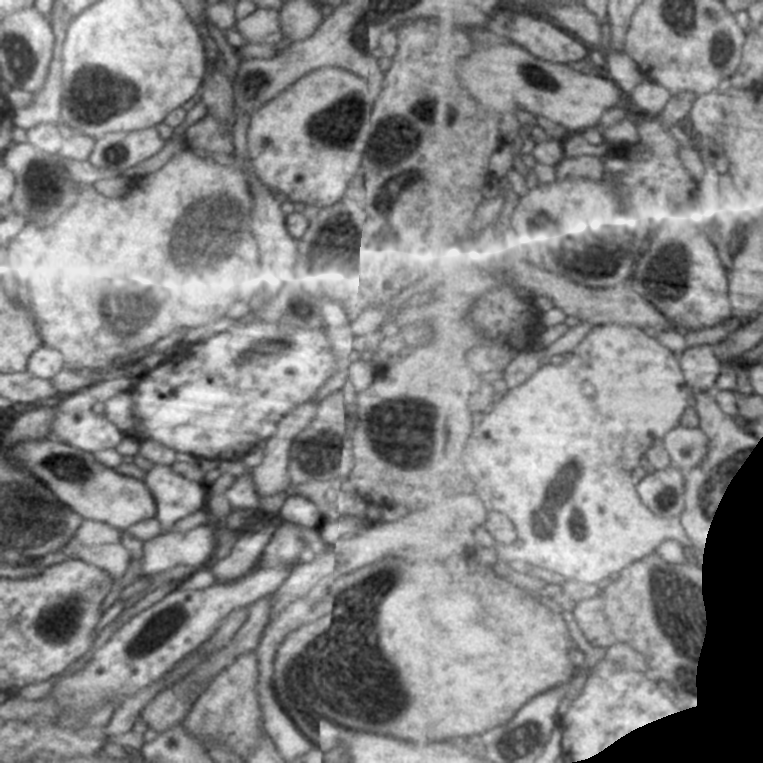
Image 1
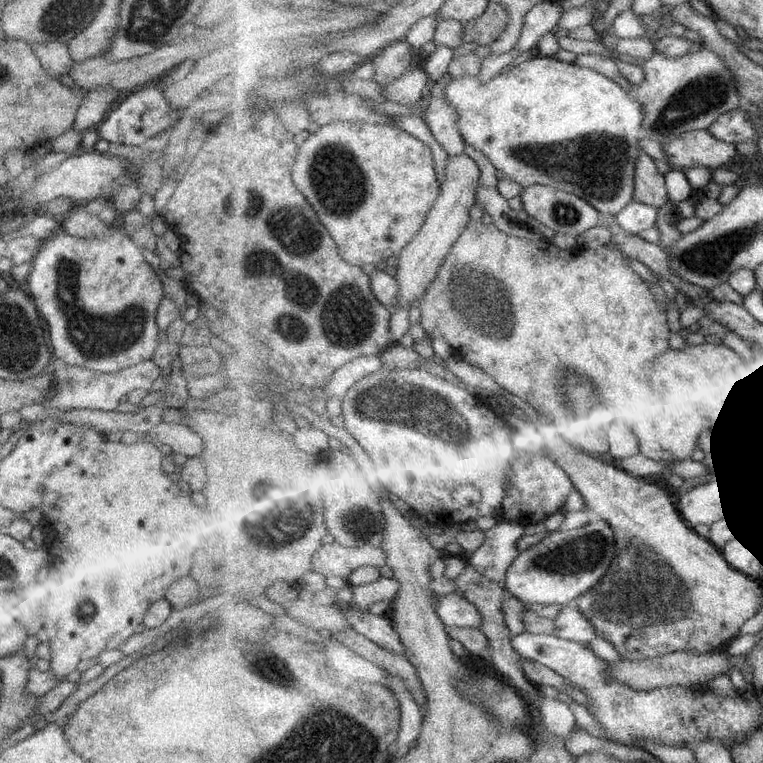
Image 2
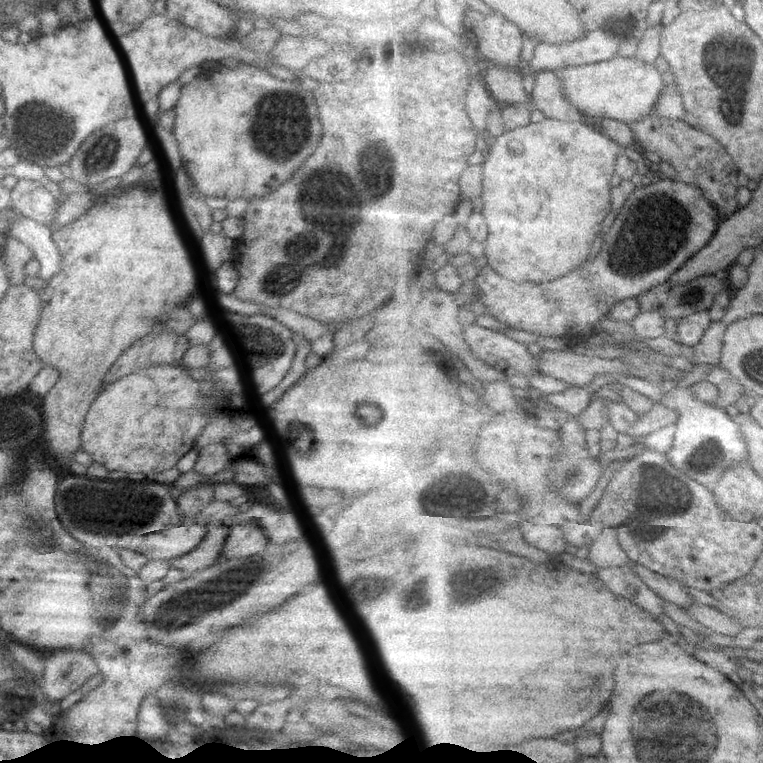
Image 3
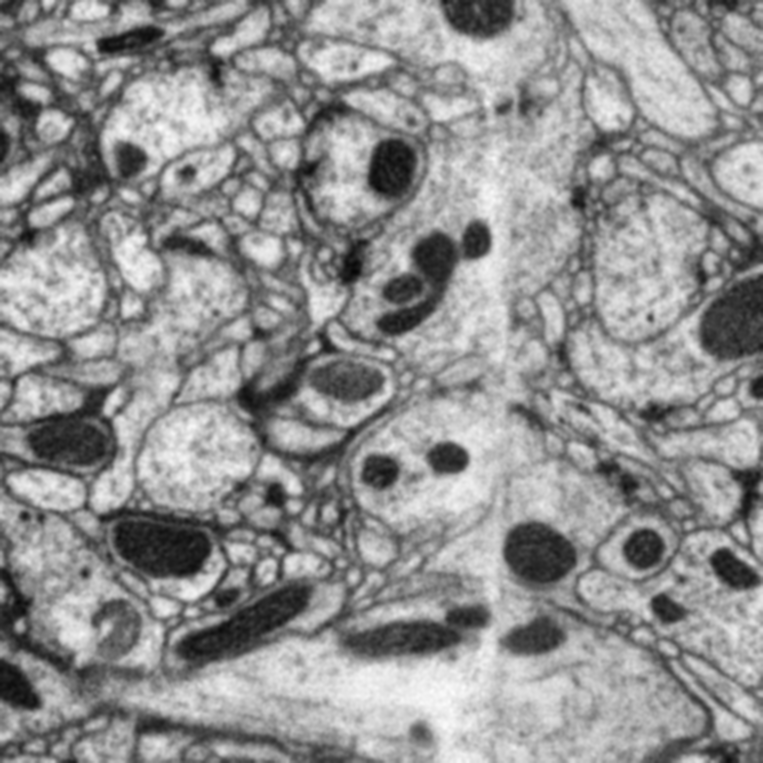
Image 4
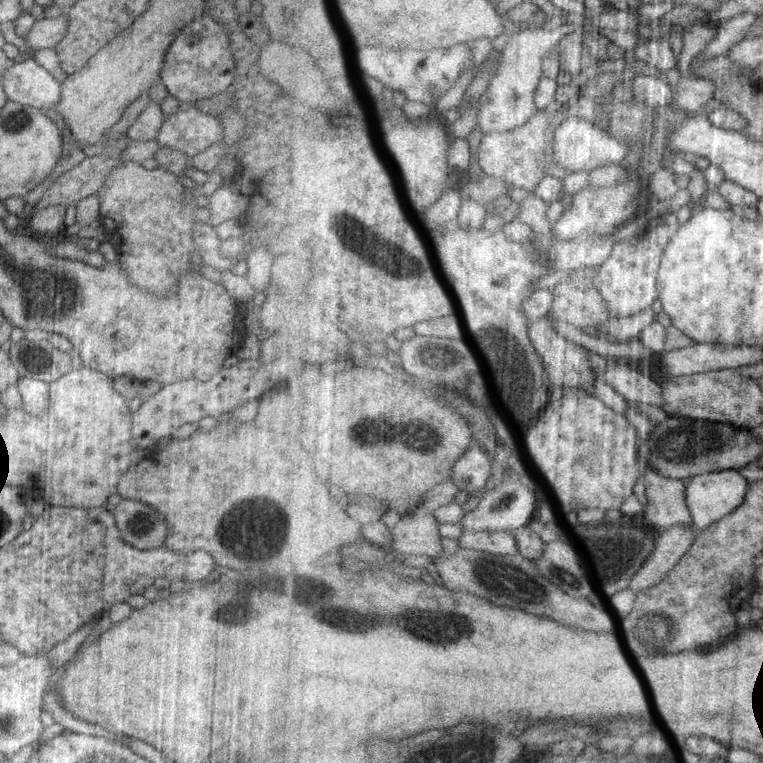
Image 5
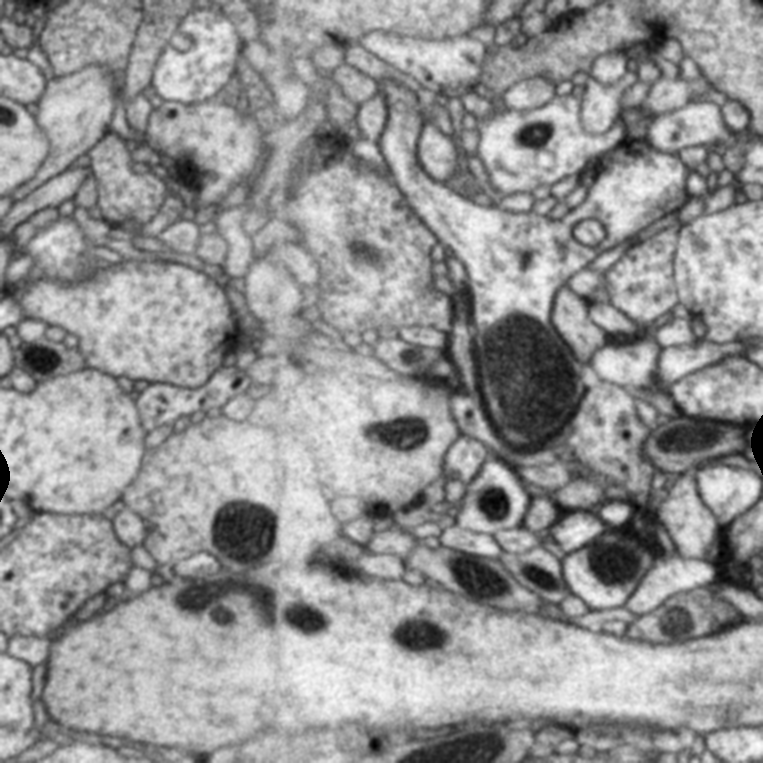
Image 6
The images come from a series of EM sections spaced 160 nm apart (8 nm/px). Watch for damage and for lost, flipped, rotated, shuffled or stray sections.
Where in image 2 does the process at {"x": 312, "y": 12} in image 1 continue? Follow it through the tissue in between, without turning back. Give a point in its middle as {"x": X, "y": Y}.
{"x": 394, "y": 61}

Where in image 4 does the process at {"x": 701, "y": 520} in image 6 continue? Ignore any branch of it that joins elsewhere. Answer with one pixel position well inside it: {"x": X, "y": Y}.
{"x": 201, "y": 293}

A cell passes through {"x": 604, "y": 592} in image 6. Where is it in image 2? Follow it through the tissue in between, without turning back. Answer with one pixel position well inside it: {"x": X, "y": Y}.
{"x": 566, "y": 564}

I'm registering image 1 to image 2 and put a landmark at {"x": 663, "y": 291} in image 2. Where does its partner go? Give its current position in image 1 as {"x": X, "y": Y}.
{"x": 12, "y": 218}

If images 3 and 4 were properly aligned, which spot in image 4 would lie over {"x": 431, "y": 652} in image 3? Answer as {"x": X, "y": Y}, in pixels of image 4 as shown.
{"x": 480, "y": 706}

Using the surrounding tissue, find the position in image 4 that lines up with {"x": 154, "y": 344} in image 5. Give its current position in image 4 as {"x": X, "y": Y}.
{"x": 638, "y": 367}

